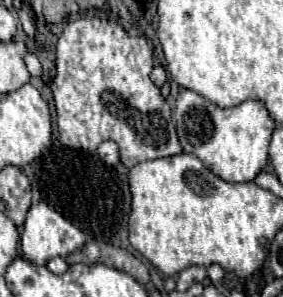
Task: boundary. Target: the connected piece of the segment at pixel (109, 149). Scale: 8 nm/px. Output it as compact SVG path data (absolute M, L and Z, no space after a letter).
M103 141L97 147L97 155L107 165L117 165L119 163L119 151L117 151L117 143L115 141Z

